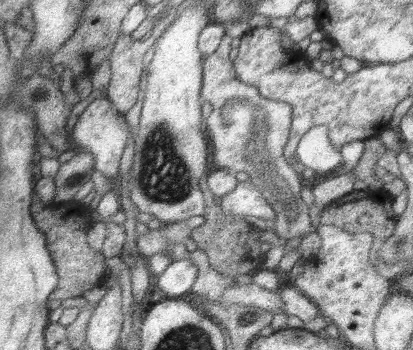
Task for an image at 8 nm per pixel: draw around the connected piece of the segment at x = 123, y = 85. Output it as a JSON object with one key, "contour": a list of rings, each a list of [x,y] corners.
{"contour":[[[119,35],[115,41],[113,53],[109,57],[111,81],[107,87],[107,99],[119,115],[127,115],[141,97],[139,79],[143,73],[143,61],[155,41],[155,35],[143,41],[133,39],[131,35]]]}

